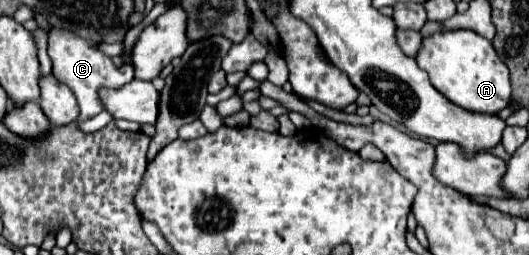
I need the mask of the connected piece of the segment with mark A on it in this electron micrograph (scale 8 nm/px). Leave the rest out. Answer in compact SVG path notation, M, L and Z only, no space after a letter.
M447 30L425 36L417 54L419 68L427 70L431 84L457 106L481 114L497 114L511 102L511 80L507 66L499 60L493 44L473 30Z

